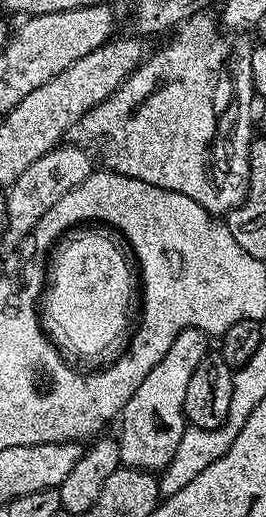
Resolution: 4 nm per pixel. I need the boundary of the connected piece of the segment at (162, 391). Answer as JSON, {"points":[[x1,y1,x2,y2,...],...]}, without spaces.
{"points":[[181,329,179,335,172,339,170,351,162,355,162,359,138,383,138,391,130,395,118,418,120,433,120,463,130,469,146,469,162,471,174,459,174,451,178,451,178,443,186,428,184,416,184,400,186,386,190,383,190,375,194,375,194,367,209,356,209,334,200,329]]}

